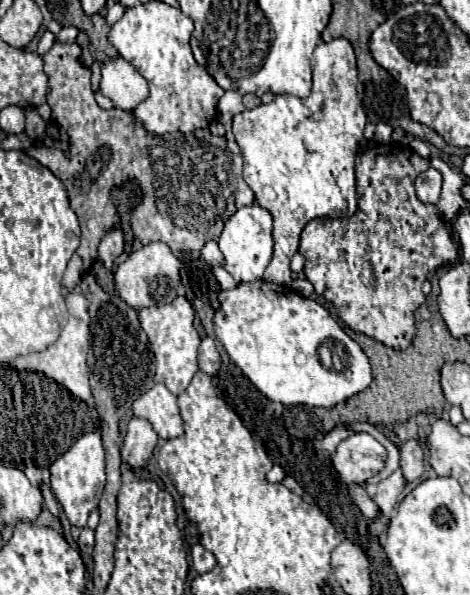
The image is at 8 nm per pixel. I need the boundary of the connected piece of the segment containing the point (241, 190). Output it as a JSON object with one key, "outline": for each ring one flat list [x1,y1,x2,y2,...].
{"outline":[[56,41,52,49,44,55,44,73,48,75,48,95,46,101,52,109,52,119,56,113,56,123,70,135,70,157,55,147,32,145,26,149,30,157,40,161,44,167,48,167,64,185,70,197,70,207,78,215,80,227,82,227,82,239,80,247,74,251,72,259,68,261,66,273,62,277,62,285,72,291,80,279,86,275,84,271,90,269,90,263,96,261,98,257,98,243,104,237,104,233,118,221,116,207,112,201,112,187,120,185,124,181,134,181,140,187,142,199,134,205,132,209,132,229,134,237,142,241,142,245,152,243,152,241,162,241,166,243,172,251,200,251,202,245,208,239,218,239,220,237,220,221,228,221,234,211,240,207,252,205,254,203,254,193,252,189,244,183,242,179,242,153,238,147,232,143,232,149,228,147,226,137,212,137,212,143,204,139,202,133,166,133,162,137,150,135,144,129,134,125,134,119,128,111,122,109,110,109,104,111,98,107,94,101,94,93,90,89,90,69,80,63,82,49,80,45,74,43,60,43]]}

